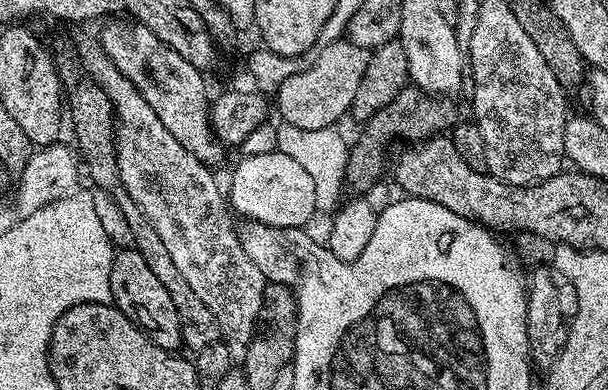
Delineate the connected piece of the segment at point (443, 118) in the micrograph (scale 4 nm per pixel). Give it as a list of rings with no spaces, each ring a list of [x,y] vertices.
[[[407,85],[399,92],[399,96],[395,96],[395,100],[391,100],[391,104],[387,104],[387,108],[379,108],[379,112],[375,112],[369,118],[364,119],[363,125],[365,126],[361,130],[361,135],[357,138],[357,143],[352,143],[349,146],[349,163],[345,169],[345,184],[346,187],[353,192],[366,192],[373,185],[380,183],[383,176],[381,173],[386,173],[387,162],[385,166],[385,149],[392,144],[396,138],[406,138],[406,143],[420,144],[428,142],[430,138],[440,135],[442,132],[452,131],[453,127],[457,125],[459,121],[459,115],[457,115],[457,106],[453,103],[454,99],[449,96],[434,96],[431,94],[425,94],[418,86]]]

